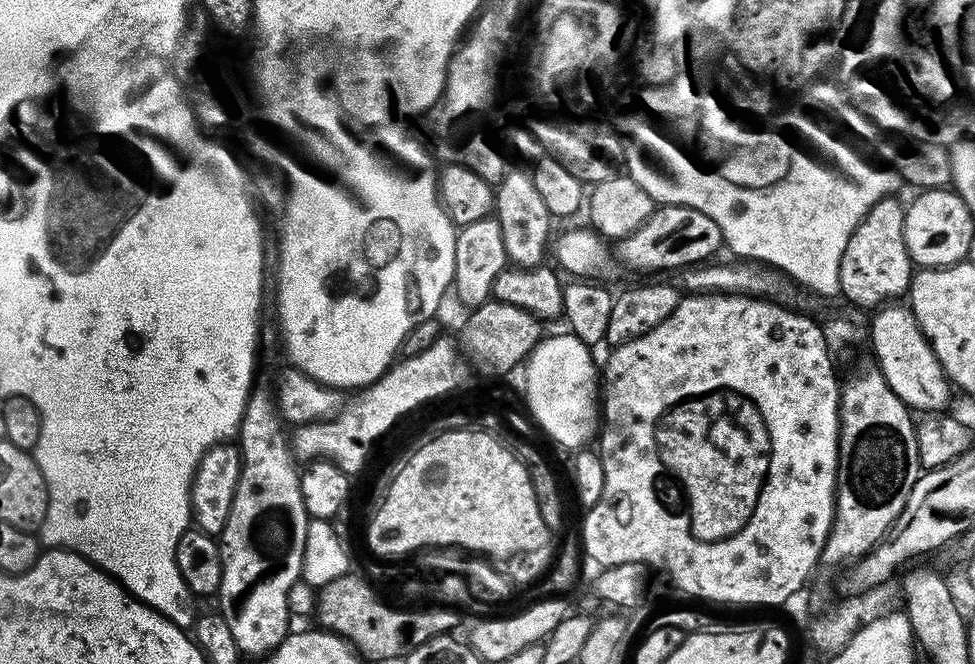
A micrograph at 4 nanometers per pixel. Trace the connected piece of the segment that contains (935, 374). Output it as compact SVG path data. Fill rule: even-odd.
M880 314L873 320L876 321L868 328L869 340L866 340L866 344L872 347L872 352L876 355L875 367L890 386L890 390L909 410L916 411L917 408L924 412L920 414L939 413L939 408L948 400L950 384L939 360L933 355L932 348L908 339L903 324L895 315ZM883 336L897 336L900 340L880 340Z

